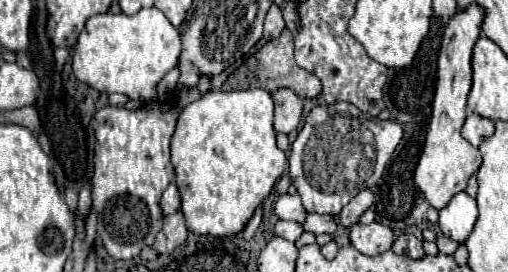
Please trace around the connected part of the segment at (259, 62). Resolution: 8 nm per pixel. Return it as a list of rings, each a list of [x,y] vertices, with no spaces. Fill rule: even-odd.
[[[283,29],[281,37],[277,37],[273,41],[267,41],[255,55],[246,58],[240,67],[247,69],[245,73],[249,77],[249,88],[267,89],[269,93],[273,93],[281,87],[287,87],[287,89],[295,91],[301,99],[313,99],[321,93],[321,81],[315,75],[301,69],[299,65],[295,65],[293,37],[291,37],[289,29]]]

